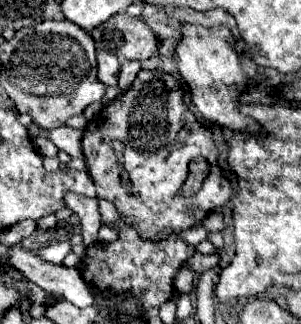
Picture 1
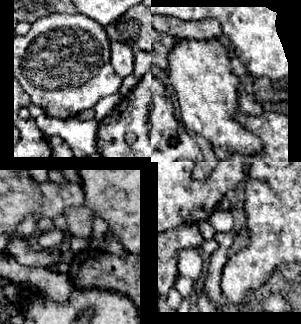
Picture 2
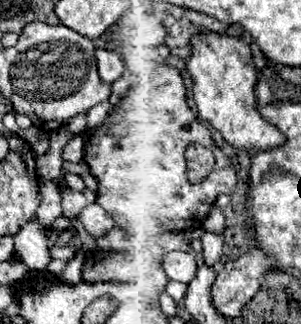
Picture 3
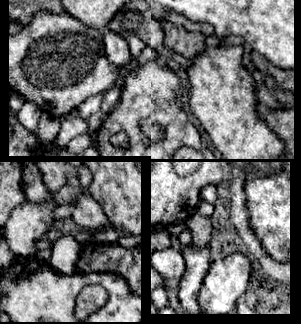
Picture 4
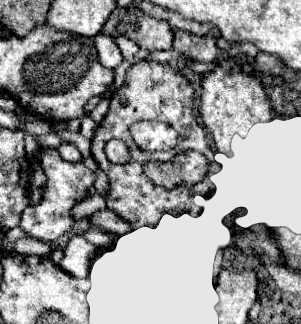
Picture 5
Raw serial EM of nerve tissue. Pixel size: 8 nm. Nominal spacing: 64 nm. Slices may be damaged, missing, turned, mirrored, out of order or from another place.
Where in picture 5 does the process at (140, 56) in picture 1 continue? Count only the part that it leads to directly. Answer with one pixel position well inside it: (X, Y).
(152, 35)

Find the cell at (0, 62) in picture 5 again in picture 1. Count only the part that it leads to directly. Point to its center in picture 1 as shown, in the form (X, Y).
(50, 72)

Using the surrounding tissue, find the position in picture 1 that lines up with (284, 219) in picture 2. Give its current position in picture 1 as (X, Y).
(277, 232)

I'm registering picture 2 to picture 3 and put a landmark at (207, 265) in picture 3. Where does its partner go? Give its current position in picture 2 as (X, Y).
(214, 258)

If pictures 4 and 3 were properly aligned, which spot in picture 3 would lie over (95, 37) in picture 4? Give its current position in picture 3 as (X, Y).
(88, 50)

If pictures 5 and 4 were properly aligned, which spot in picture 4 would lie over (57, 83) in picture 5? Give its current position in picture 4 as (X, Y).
(65, 76)

